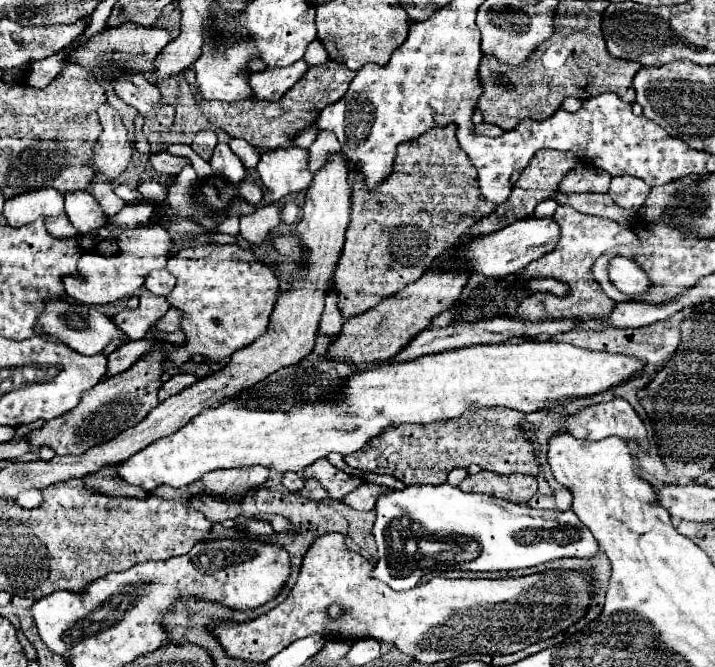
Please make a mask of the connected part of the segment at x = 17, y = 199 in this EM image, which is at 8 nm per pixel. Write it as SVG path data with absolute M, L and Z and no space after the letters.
M50 188L34 190L28 194L14 196L4 204L4 218L14 228L34 222L38 216L53 218L52 236L56 238L71 238L78 233L68 217L64 217L64 196L58 190L50 190Z

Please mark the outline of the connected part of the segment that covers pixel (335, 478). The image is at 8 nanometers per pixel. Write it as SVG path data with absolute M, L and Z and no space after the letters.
M326 458L306 466L304 472L308 476L316 476L320 480L320 484L328 490L330 498L334 498L334 500L342 500L346 494L350 494L352 490L356 490L358 486L362 486L366 482L366 478L360 474L348 474L344 470L334 468Z

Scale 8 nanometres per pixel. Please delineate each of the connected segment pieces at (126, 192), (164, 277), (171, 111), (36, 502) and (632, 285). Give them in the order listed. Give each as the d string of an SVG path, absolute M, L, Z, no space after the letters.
M125 184L118 185L115 190L115 194L124 200L127 204L133 203L135 201L139 201L143 199L142 195L138 192L137 189L132 189Z
M154 270L146 276L146 288L158 296L168 296L176 286L176 278L168 270Z
M161 105L156 113L157 121L167 127L170 127L174 124L175 120L175 109L172 105Z
M28 490L28 492L24 492L24 494L20 494L18 498L16 498L16 502L18 502L18 506L22 506L22 508L38 508L40 504L42 504L42 492L40 490Z
M616 256L610 262L610 274L608 276L610 276L610 282L628 296L642 294L644 290L648 290L648 284L650 284L650 280L640 270L640 266L624 256Z

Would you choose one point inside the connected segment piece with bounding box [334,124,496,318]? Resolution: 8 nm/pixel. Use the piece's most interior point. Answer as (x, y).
(431, 198)

